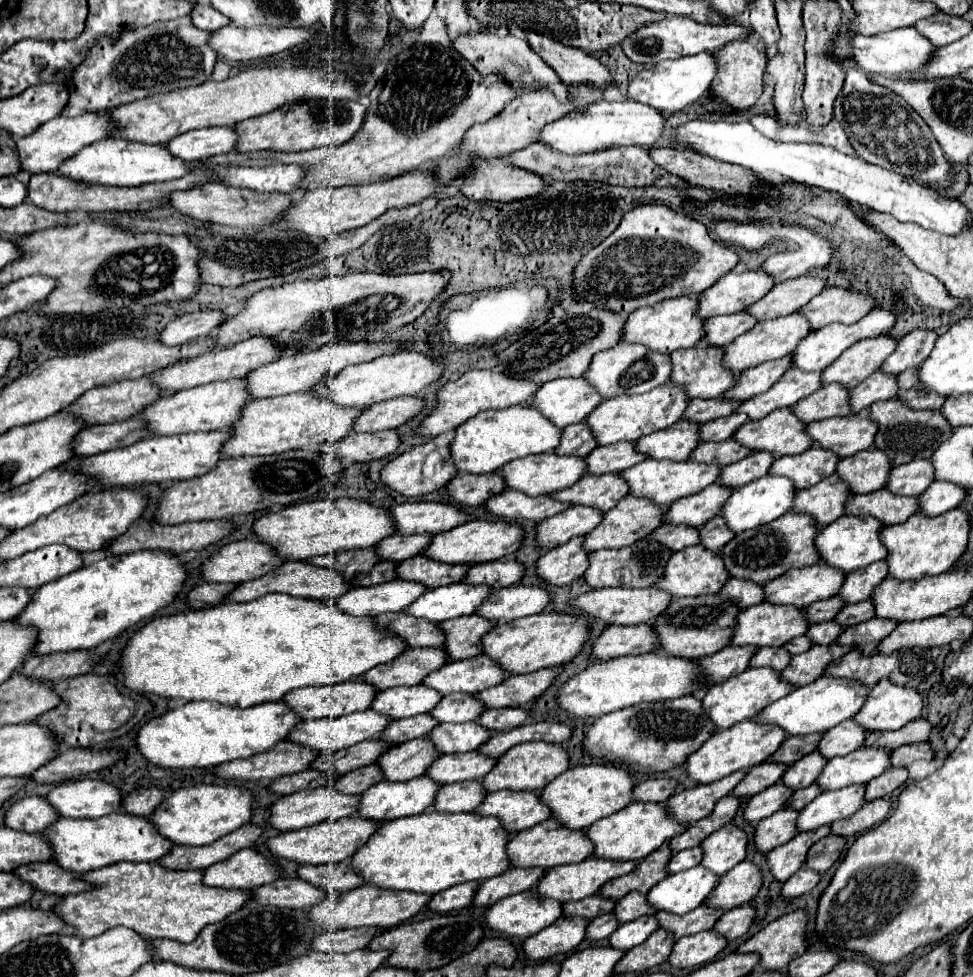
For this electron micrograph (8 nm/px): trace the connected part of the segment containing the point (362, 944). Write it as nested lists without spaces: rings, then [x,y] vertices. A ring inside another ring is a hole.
[[[352,928],[340,932],[320,932],[312,940],[312,950],[316,952],[352,952],[358,948],[368,948],[374,936],[382,934],[382,928]]]

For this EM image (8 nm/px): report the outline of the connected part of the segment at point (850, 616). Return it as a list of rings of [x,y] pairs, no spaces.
[[[866,600],[866,602],[860,602],[860,604],[848,604],[838,616],[836,620],[844,626],[844,628],[850,628],[850,626],[856,626],[868,618],[874,618],[874,612],[872,612],[872,600]]]

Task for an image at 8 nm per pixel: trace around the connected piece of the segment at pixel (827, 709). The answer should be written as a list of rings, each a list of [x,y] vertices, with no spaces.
[[[820,676],[808,686],[794,688],[788,696],[776,700],[768,708],[764,708],[756,720],[762,724],[778,724],[782,726],[788,736],[804,736],[804,734],[816,734],[816,732],[828,732],[836,724],[856,716],[856,712],[862,708],[864,700],[868,698],[870,688],[864,686],[860,680],[848,680],[848,678],[834,678],[834,676]]]

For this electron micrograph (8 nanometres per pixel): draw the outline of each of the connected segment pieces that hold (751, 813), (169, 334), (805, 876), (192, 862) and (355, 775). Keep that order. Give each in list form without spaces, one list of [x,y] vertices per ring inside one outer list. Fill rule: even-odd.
[[[778,782],[778,784],[770,786],[770,788],[766,788],[764,792],[750,798],[750,802],[744,808],[744,818],[748,822],[760,822],[762,818],[768,818],[776,810],[784,808],[784,804],[788,802],[790,796],[792,796],[792,788]]]
[[[200,310],[192,314],[184,314],[170,322],[164,332],[160,334],[160,340],[164,344],[184,344],[198,336],[214,336],[220,328],[220,324],[226,320],[226,314],[222,310]]]
[[[802,866],[790,880],[784,882],[784,886],[782,886],[782,896],[786,896],[786,898],[796,898],[796,896],[800,896],[800,894],[806,894],[806,892],[810,892],[810,890],[820,882],[820,878],[822,878],[822,874],[806,868],[806,866]]]
[[[246,824],[240,830],[212,842],[206,846],[174,846],[172,852],[168,856],[164,856],[160,860],[162,866],[170,868],[170,870],[200,870],[200,868],[208,868],[232,854],[236,854],[238,850],[252,846],[260,836],[262,836],[264,828],[256,826],[256,824]]]
[[[372,764],[372,766],[364,766],[364,768],[358,768],[358,770],[352,770],[352,772],[340,776],[330,786],[344,794],[362,794],[370,786],[374,786],[382,780],[384,780],[384,774],[380,772],[380,766]]]

